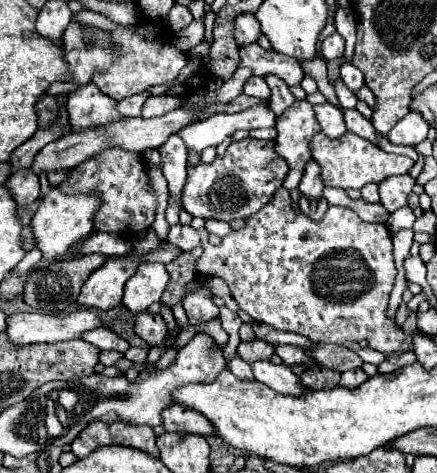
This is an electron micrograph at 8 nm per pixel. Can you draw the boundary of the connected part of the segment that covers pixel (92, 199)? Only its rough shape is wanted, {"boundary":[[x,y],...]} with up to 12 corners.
{"boundary":[[57,187],[31,219],[35,247],[61,259],[93,231],[97,193]]}

